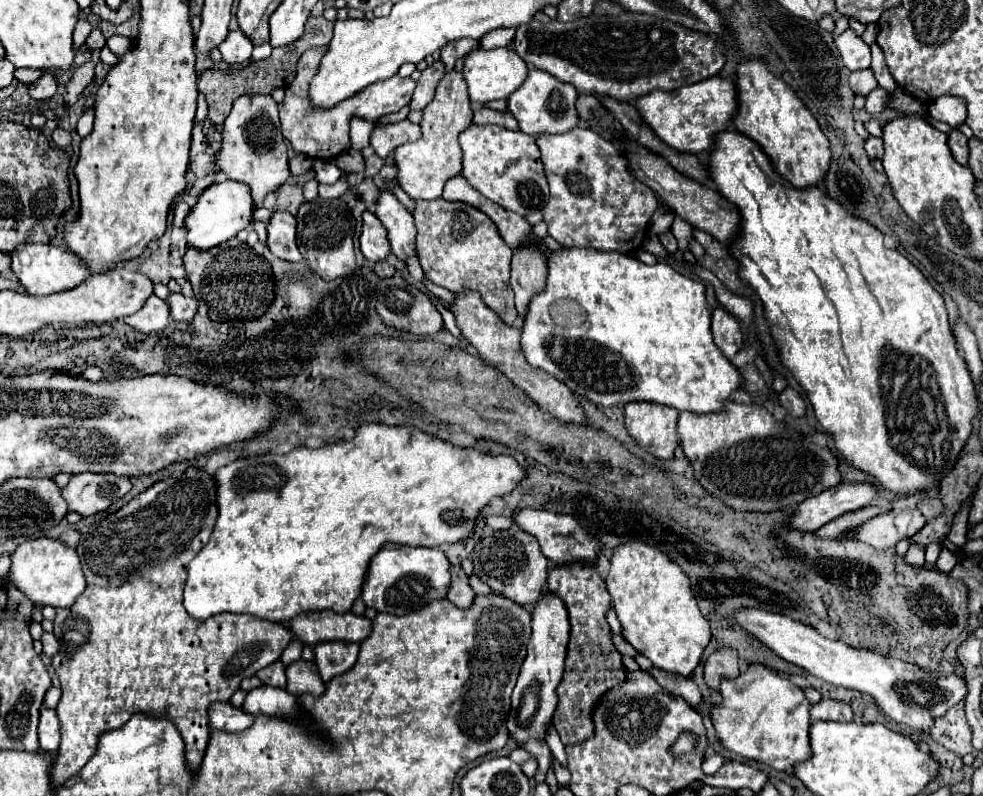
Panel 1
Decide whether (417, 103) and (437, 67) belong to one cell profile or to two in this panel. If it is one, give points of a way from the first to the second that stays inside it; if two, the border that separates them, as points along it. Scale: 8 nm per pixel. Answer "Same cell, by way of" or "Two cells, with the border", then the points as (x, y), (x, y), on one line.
Same cell, by way of (426, 90), (441, 72)

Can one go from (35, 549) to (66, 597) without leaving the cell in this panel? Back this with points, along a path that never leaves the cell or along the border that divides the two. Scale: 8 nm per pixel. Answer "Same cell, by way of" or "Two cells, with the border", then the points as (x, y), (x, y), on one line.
Same cell, by way of (44, 575), (59, 590)

